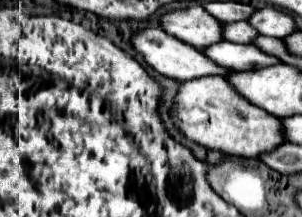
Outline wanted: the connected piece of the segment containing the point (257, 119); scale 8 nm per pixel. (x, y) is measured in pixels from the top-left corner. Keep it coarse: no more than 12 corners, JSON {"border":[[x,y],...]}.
{"border":[[224,77],[180,83],[176,105],[206,121],[188,139],[258,159],[286,143],[278,117],[242,99]]}

